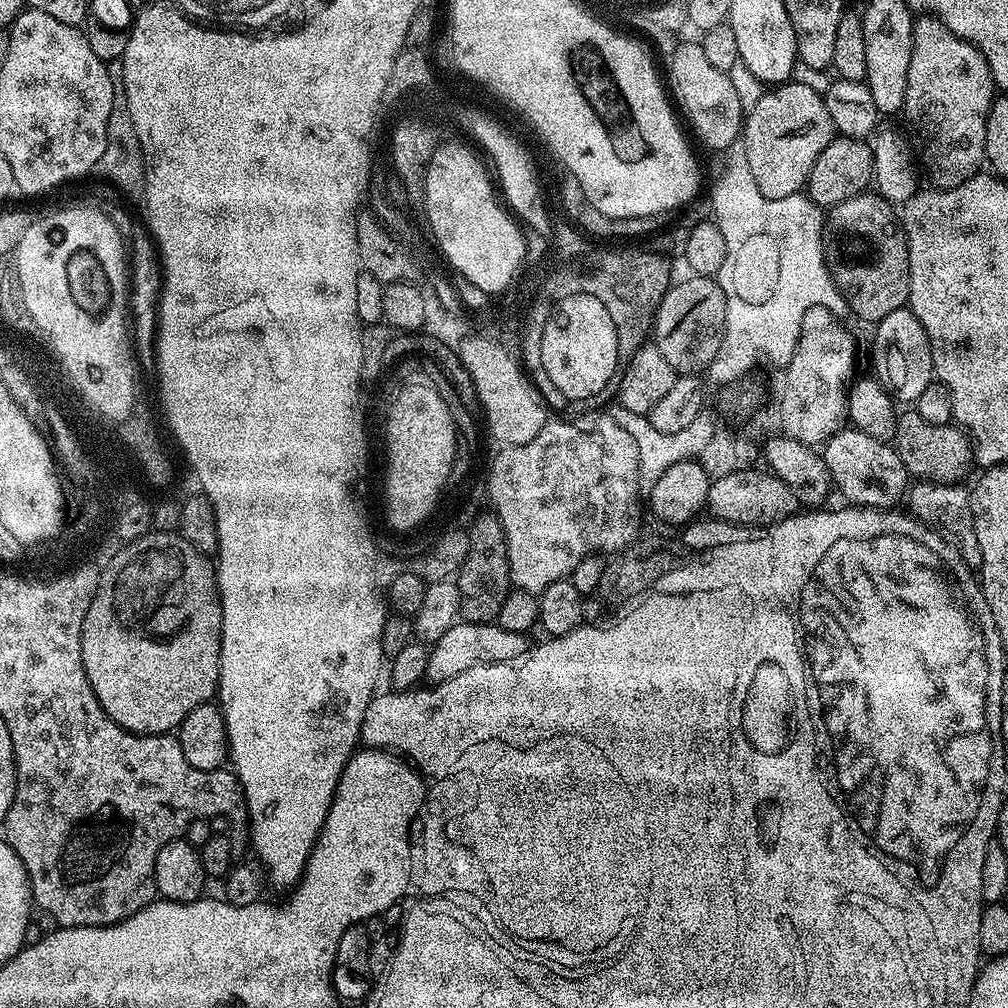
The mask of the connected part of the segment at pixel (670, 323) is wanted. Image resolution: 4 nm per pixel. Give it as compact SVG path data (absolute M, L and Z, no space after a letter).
M691 276L673 283L663 296L652 327L652 338L677 375L699 375L721 349L725 322L725 292L719 281L709 276Z

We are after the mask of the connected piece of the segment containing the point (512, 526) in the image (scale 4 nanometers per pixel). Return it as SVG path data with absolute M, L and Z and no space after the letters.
M600 410L589 411L589 416L584 416L581 420L556 420L549 419L542 430L538 430L538 438L530 438L521 448L504 452L497 461L496 468L493 468L492 495L496 498L496 504L500 504L500 510L495 513L502 530L506 534L506 550L508 551L508 561L510 562L510 578L513 585L521 592L540 593L546 590L553 582L567 580L571 577L574 566L582 562L582 558L597 554L615 554L624 551L633 540L637 539L640 528L640 504L642 508L642 497L638 486L638 446L618 422L614 422L611 414L605 414Z

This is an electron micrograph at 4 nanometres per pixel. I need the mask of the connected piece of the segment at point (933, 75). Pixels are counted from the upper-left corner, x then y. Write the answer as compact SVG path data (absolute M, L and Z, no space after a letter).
M921 15L912 25L912 53L910 74L906 78L906 98L903 115L908 116L914 131L920 135L918 156L928 167L928 176L937 188L962 186L971 176L981 171L986 157L986 122L992 109L994 85L986 58L970 42L958 38L941 20Z

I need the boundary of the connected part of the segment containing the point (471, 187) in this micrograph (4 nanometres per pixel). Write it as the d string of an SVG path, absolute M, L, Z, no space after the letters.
M444 142L429 159L422 208L428 211L428 224L439 255L445 256L459 275L475 280L479 288L512 284L520 268L521 225L498 199L489 169L484 169L483 162L466 145Z

